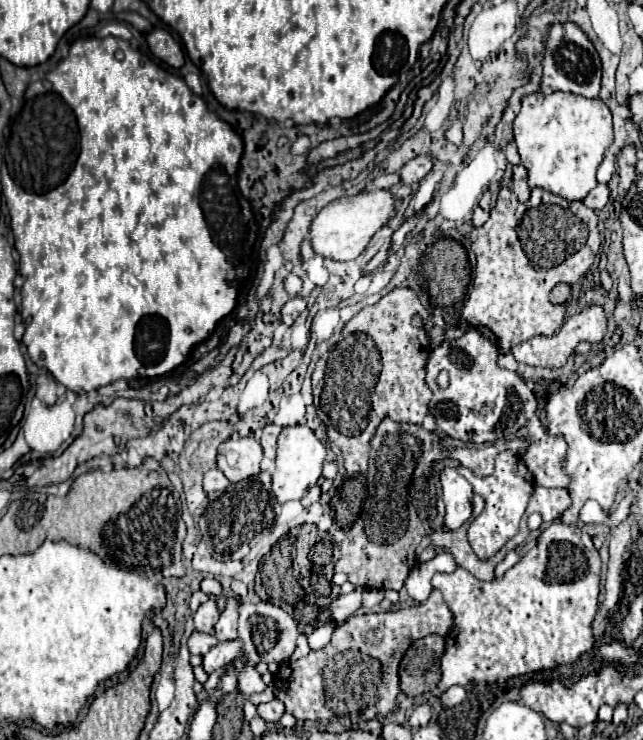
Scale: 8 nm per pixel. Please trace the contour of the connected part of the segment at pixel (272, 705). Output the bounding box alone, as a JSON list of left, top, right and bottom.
[258,699,284,723]

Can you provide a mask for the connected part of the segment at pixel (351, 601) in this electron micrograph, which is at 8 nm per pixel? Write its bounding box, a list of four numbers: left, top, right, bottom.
[330,591,362,623]

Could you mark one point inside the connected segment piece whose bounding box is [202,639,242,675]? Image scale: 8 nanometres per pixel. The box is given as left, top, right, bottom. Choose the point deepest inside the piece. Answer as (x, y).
(218, 656)

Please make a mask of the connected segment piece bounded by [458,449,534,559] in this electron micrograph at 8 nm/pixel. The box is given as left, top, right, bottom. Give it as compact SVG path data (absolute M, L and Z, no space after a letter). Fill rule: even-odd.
M510 449L502 451L496 457L496 469L488 477L476 477L468 467L458 467L458 473L472 483L474 494L484 497L486 501L484 511L480 513L480 517L472 521L468 529L468 541L480 559L488 559L496 551L500 551L508 539L512 539L518 533L518 523L524 515L524 507L528 505L534 491L534 477L528 471L522 457Z

